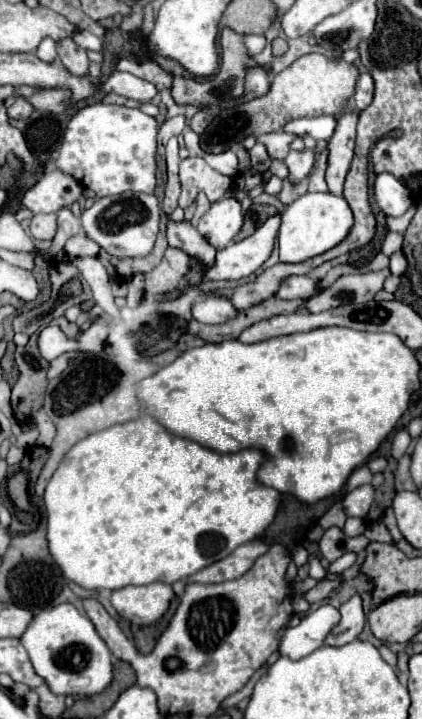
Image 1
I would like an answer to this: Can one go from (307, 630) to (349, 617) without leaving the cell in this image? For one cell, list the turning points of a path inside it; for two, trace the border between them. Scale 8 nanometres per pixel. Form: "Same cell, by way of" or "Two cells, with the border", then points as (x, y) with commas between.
Two cells, with the border (325, 645), (324, 639), (326, 638), (326, 635), (330, 633), (332, 627), (335, 627), (337, 625), (337, 622), (340, 620), (339, 608)

